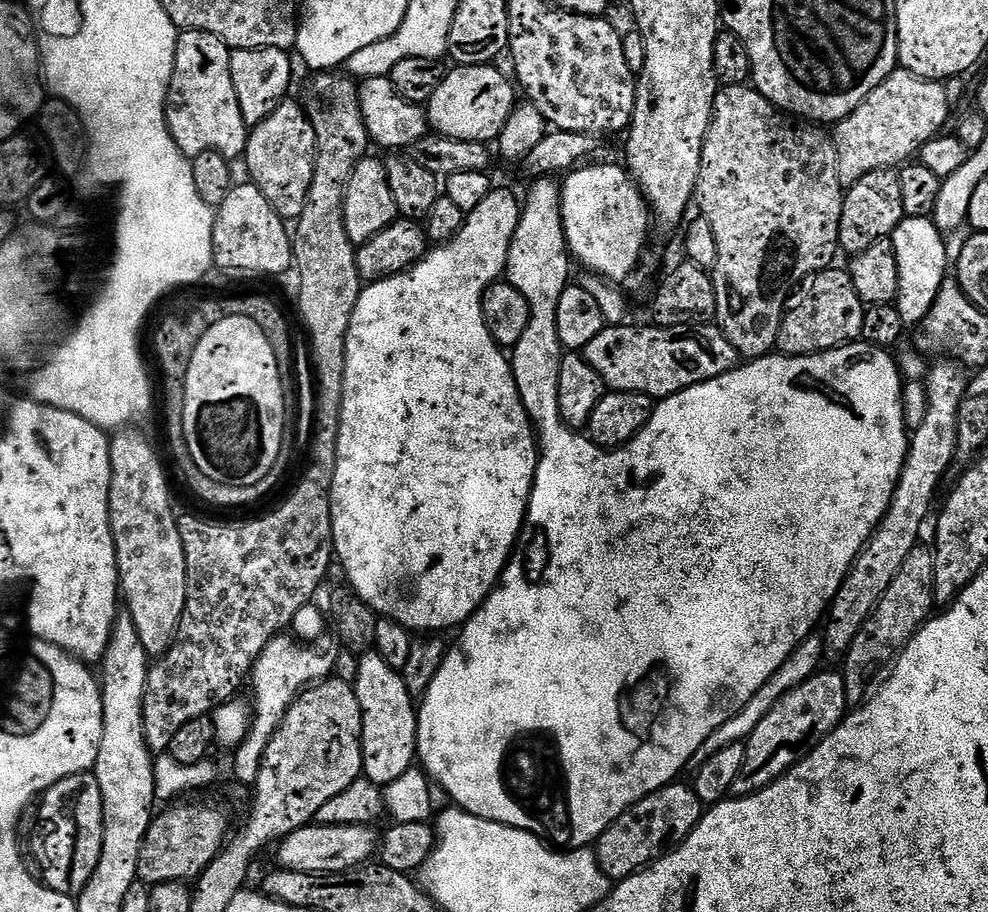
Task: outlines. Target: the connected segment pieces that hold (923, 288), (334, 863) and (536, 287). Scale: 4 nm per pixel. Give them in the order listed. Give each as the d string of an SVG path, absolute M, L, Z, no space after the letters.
M909 216L901 220L890 239L898 258L896 309L898 314L902 314L905 326L919 326L926 314L930 314L930 306L934 306L934 298L938 298L938 290L942 290L942 282L950 272L950 256L948 260L948 248L944 245L945 233L936 227L935 219Z
M311 823L307 828L300 828L294 834L290 834L285 840L279 841L275 849L277 865L291 872L302 874L318 874L319 872L345 872L355 868L357 864L371 861L374 856L374 836L367 827L358 824L318 824Z
M540 178L533 184L536 185L529 190L528 201L523 201L520 221L510 242L506 280L526 298L530 306L528 324L546 326L548 320L558 320L558 301L570 286L570 253L560 213L561 185L552 178Z

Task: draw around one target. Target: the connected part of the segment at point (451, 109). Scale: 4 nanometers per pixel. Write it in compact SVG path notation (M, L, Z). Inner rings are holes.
M491 63L453 67L446 78L442 78L442 86L438 86L428 99L426 111L429 125L439 135L452 140L495 141L502 126L506 126L506 118L510 118L518 103L517 85L509 80Z

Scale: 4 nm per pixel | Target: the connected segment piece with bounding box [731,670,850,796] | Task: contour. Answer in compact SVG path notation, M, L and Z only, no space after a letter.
M839 671L815 672L806 682L794 686L772 707L770 714L754 726L744 744L744 761L738 778L732 783L732 796L749 796L783 776L796 765L802 753L807 754L840 725L849 711L850 701L846 694L843 675Z

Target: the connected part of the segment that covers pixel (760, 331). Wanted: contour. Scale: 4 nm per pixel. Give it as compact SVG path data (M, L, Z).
M729 84L721 87L716 94L712 107L712 121L702 146L702 162L696 183L695 207L700 207L699 215L709 220L717 243L717 262L710 269L714 294L716 295L715 323L724 331L726 338L734 346L737 354L744 358L767 356L776 348L776 339L780 323L784 317L784 306L788 303L797 284L823 268L833 267L835 256L840 247L840 223L842 222L842 206L844 205L845 185L838 178L838 154L836 141L824 132L823 127L812 122L805 122L789 113L775 108L761 92L748 84Z

